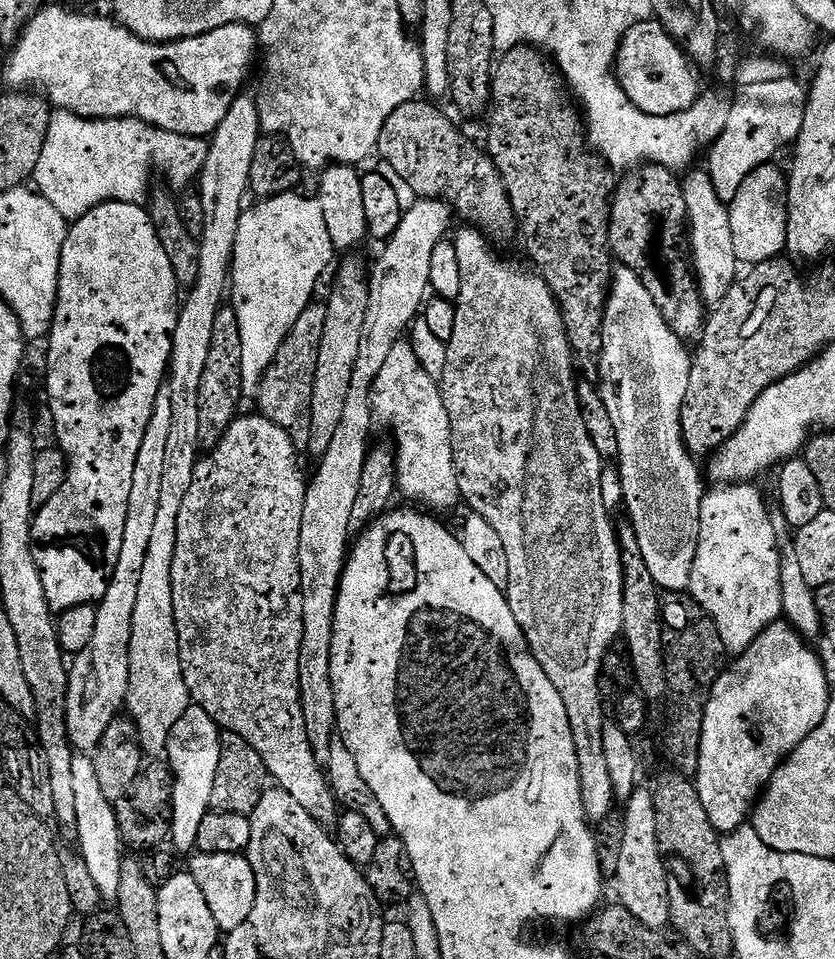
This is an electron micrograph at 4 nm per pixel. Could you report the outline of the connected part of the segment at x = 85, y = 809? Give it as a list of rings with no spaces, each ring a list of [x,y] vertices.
[[[73,755],[71,770],[74,781],[74,814],[76,815],[74,835],[80,839],[78,851],[94,877],[101,901],[114,902],[118,898],[122,862],[126,859],[126,848],[118,830],[116,805],[106,798],[106,794],[102,794],[102,785],[98,783],[98,774],[94,774],[94,762],[91,755]]]

